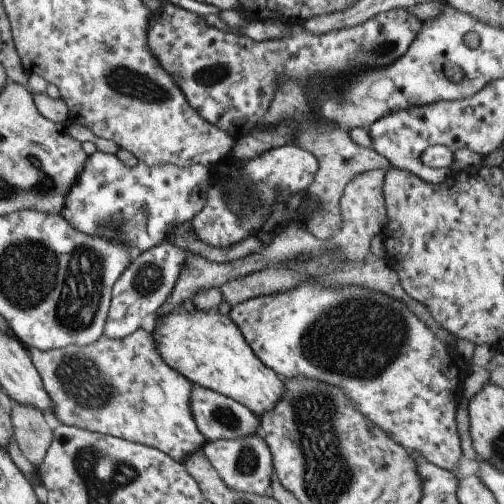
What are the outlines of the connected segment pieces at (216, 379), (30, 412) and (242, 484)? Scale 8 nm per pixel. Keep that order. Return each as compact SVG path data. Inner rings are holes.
M217 308L207 311L194 309L192 312L186 311L184 309L180 311L172 311L171 313L160 317L159 321L155 322L155 327L150 334L155 340L156 350L162 357L162 360L167 363L168 366L171 366L175 371L183 374L194 385L200 385L204 388L209 388L210 390L215 390L220 394L224 394L224 396L233 398L236 400L236 402L247 406L248 410L261 413L261 416L263 415L264 411L273 409L273 406L278 402L278 400L280 400L280 397L283 397L285 388L282 382L282 378L279 377L274 372L274 370L264 366L264 363L256 356L256 354L254 354L253 348L245 341L244 335L240 332L240 329L236 326L236 323L228 315L221 314Z
M13 402L11 423L23 455L32 465L39 466L51 445L54 422L31 404Z
M254 433L235 439L207 441L202 447L211 465L229 489L260 496L270 493L270 482L274 472L273 456L265 438Z

